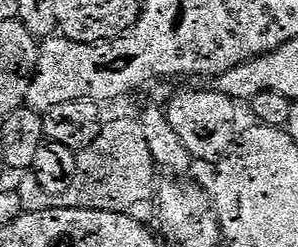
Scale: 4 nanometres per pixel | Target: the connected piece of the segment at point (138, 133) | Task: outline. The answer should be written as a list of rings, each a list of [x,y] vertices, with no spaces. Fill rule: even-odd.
[[[138,118],[135,119],[119,119],[115,124],[108,126],[101,133],[101,137],[97,137],[97,141],[93,141],[93,145],[89,145],[84,151],[78,152],[79,157],[79,176],[73,185],[73,189],[69,189],[69,193],[61,193],[54,196],[50,200],[45,193],[45,189],[41,189],[41,181],[37,181],[37,177],[33,173],[23,173],[18,176],[19,184],[17,190],[21,197],[21,205],[24,212],[28,211],[46,211],[48,206],[53,209],[73,209],[74,207],[88,207],[94,211],[116,211],[117,213],[129,213],[133,217],[147,221],[156,214],[157,211],[157,191],[155,195],[155,158],[157,152],[153,141],[149,141],[149,133],[145,129],[145,125]]]

